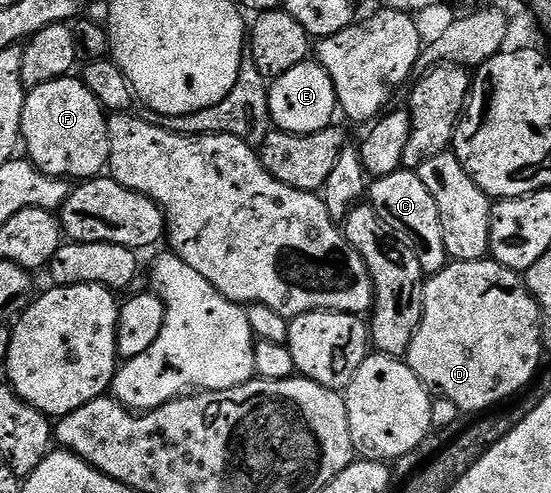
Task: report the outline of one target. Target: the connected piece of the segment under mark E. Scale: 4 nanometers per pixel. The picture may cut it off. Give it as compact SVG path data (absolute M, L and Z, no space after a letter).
M306 61L295 65L295 69L287 69L278 79L272 80L268 88L269 95L269 117L272 126L279 131L290 131L292 135L306 135L307 133L319 133L327 129L334 122L333 114L338 114L337 94L335 85L329 74L321 68L316 61Z

